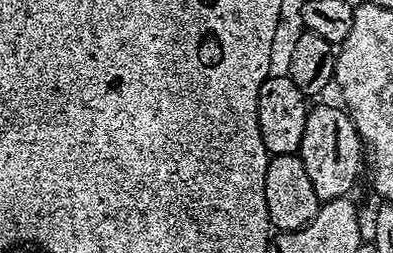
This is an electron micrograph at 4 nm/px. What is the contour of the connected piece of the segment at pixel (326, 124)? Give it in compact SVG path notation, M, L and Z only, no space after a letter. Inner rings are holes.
M342 105L315 106L307 112L305 136L301 136L299 158L305 164L305 172L313 183L313 192L317 192L320 203L334 198L346 198L352 192L359 178L359 169L365 166L365 147L359 139L357 128L351 115Z

